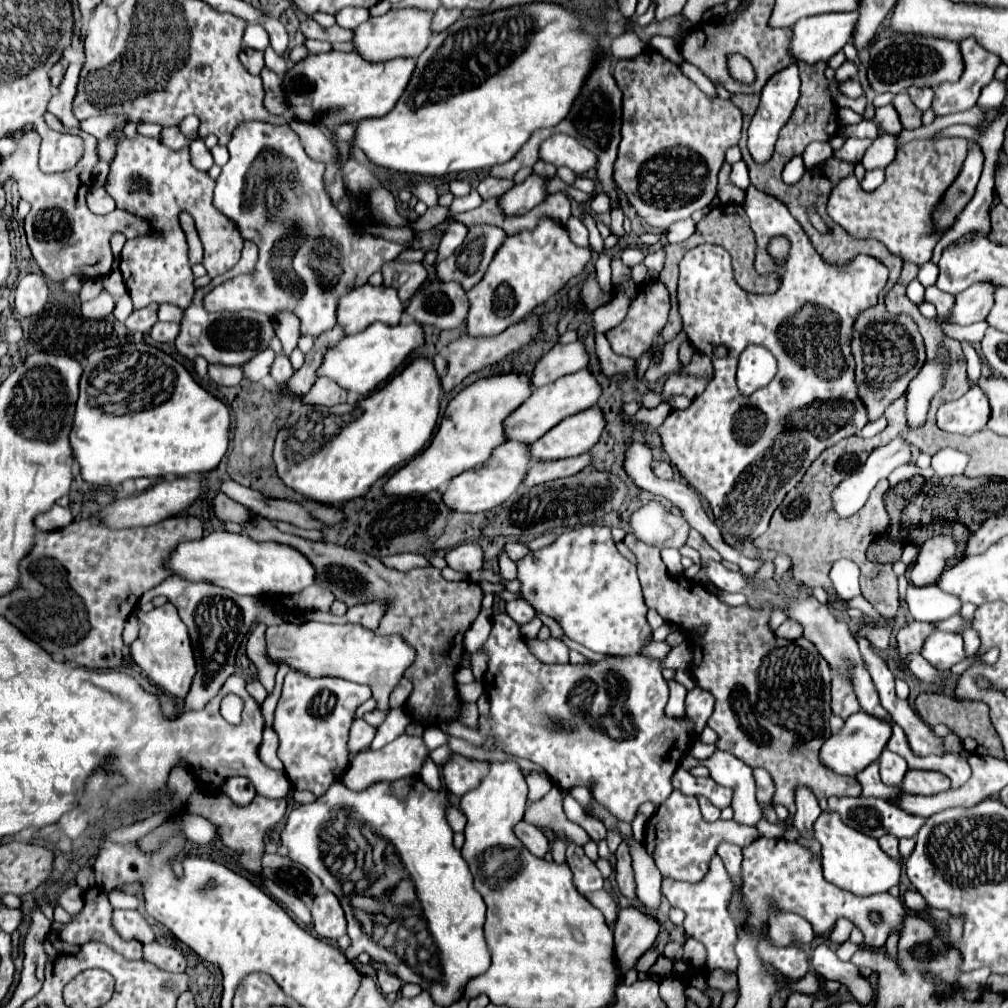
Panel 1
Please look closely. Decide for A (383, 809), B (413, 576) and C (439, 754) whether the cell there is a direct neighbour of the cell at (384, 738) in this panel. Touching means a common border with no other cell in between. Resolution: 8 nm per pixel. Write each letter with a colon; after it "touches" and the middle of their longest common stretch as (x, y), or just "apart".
A: apart
B: touches (406, 714)
C: apart

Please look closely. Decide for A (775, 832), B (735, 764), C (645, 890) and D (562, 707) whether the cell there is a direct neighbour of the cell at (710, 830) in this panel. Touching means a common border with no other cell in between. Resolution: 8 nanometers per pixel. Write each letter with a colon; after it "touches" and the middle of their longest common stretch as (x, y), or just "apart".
A: touches (756, 829)
B: touches (743, 823)
C: touches (653, 859)
D: touches (666, 798)

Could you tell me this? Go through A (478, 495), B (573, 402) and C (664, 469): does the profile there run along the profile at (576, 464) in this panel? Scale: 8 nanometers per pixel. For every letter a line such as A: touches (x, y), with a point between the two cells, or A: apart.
A: touches (526, 472)
B: apart
C: apart

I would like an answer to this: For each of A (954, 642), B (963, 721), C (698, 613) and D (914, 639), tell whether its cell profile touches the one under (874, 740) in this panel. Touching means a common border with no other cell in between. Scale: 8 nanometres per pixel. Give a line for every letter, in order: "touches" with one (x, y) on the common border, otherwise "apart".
A: apart
B: apart
C: touches (828, 768)
D: apart

